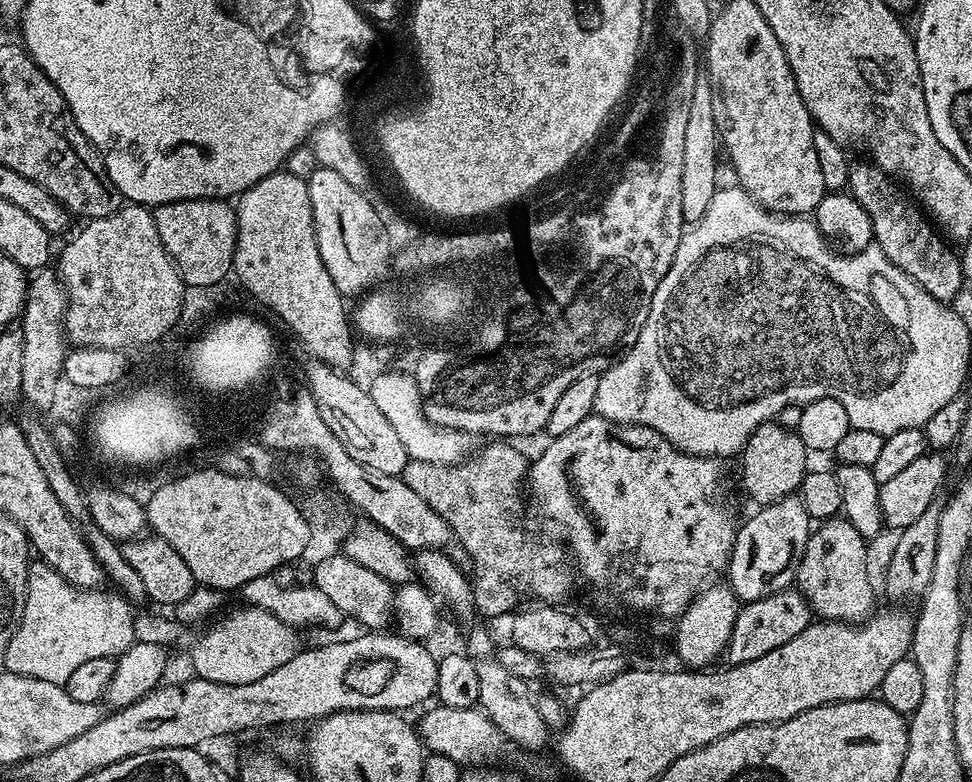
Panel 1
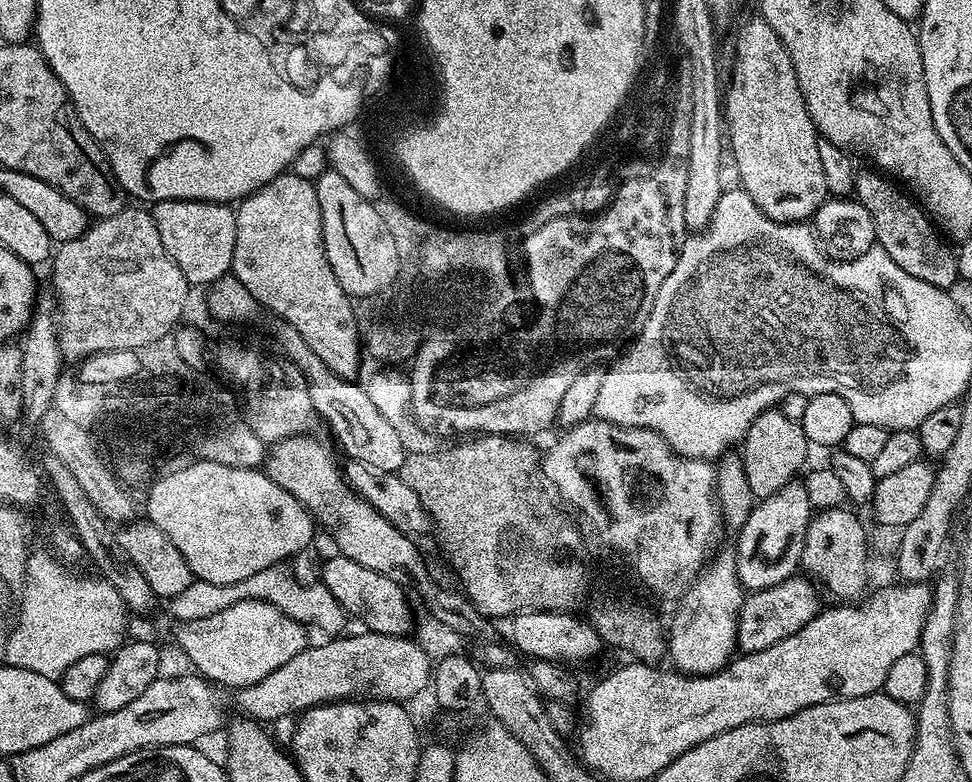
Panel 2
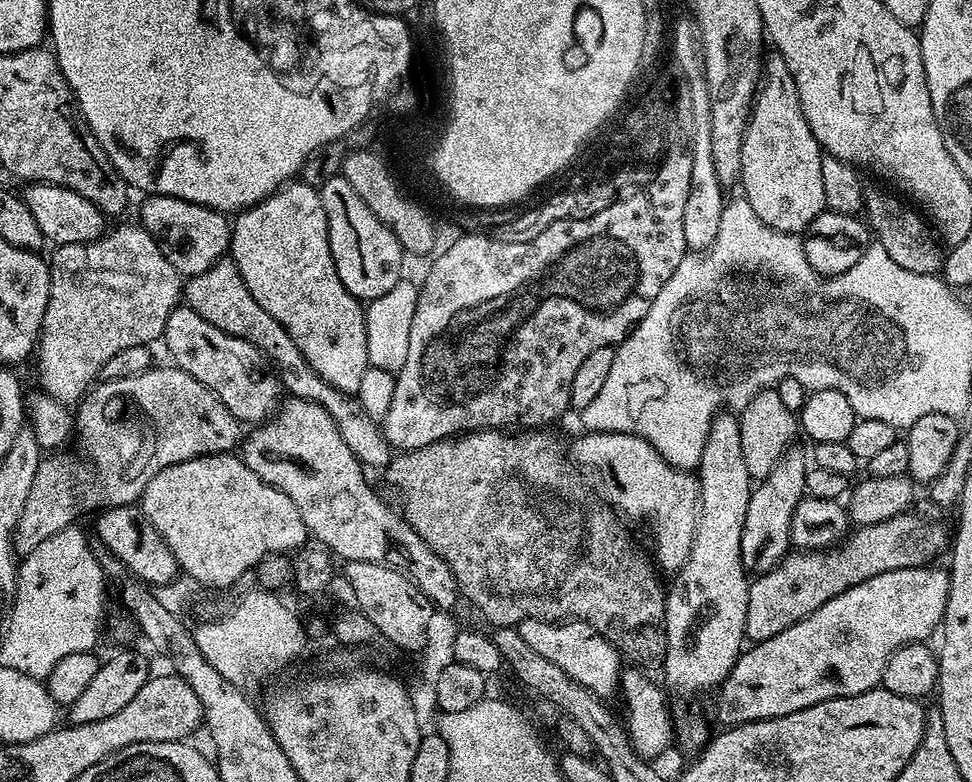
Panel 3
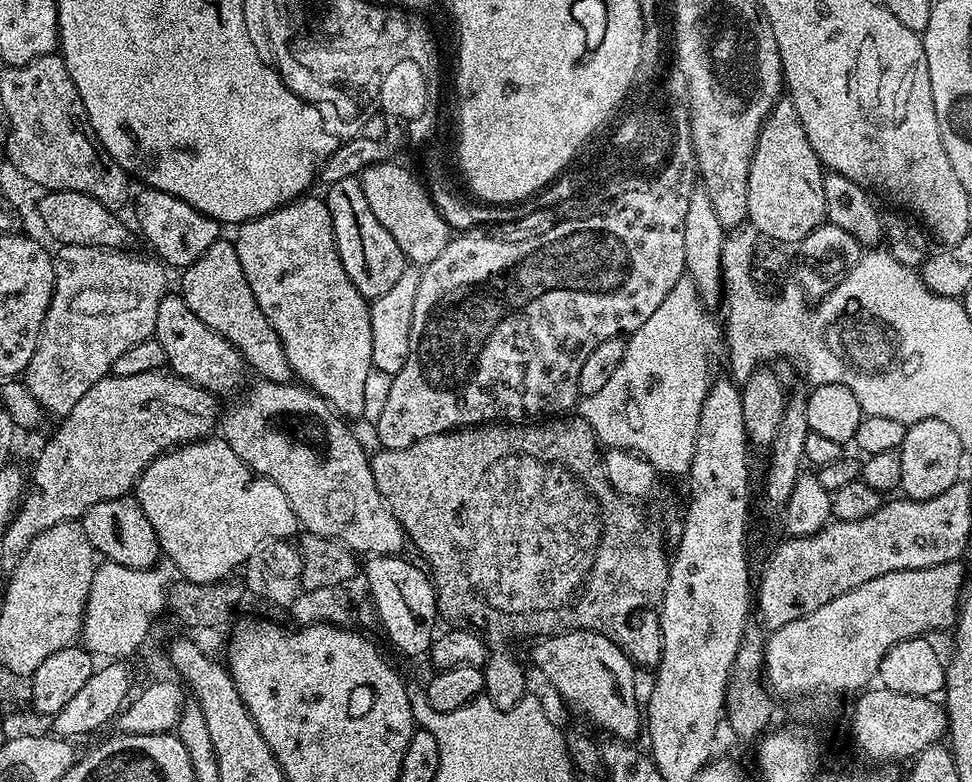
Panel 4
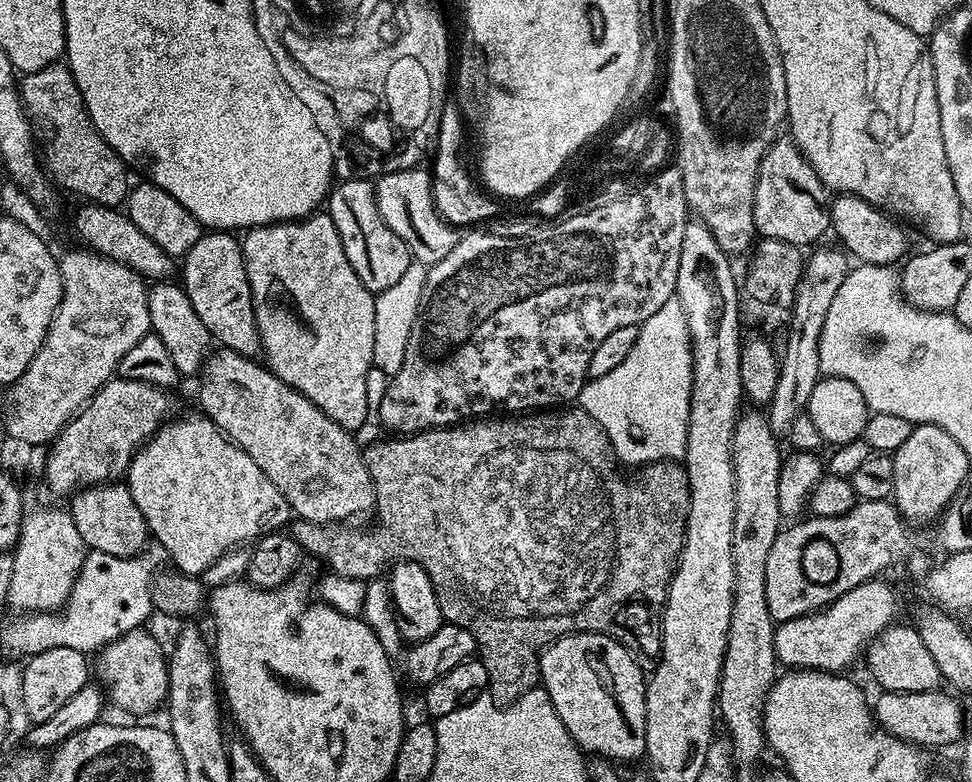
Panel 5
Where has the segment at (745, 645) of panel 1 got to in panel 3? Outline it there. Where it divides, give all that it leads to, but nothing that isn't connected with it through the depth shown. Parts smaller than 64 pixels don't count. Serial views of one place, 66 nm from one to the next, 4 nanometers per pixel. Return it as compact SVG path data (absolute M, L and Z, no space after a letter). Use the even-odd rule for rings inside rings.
M909 510L886 522L859 525L845 535L835 550L792 550L774 570L759 573L749 583L744 635L759 642L782 634L794 622L806 618L830 598L874 578L899 568L919 568L933 563L940 551L950 544L950 532L940 524L915 516Z

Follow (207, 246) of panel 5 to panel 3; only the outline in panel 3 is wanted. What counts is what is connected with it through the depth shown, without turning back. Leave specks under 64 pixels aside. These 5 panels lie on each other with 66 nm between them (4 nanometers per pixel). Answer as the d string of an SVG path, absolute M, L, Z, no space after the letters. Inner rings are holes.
M231 258L217 261L202 274L187 277L182 288L182 296L187 307L202 314L202 318L206 318L210 326L218 326L218 330L222 330L226 335L250 342L271 360L273 369L282 381L283 391L289 397L297 396L303 400L321 404L330 414L330 418L334 418L338 426L338 434L342 434L346 446L350 446L350 450L360 459L365 469L387 469L388 461L392 459L394 452L388 447L381 425L371 420L355 395L338 392L331 388L309 366L306 358L302 358L298 346L294 346L294 338L286 334L282 322L278 322L278 318L270 318L270 314L266 314L266 310L262 310L262 306L254 302L254 294L246 290L246 282L242 282L242 274L238 274L238 266Z

